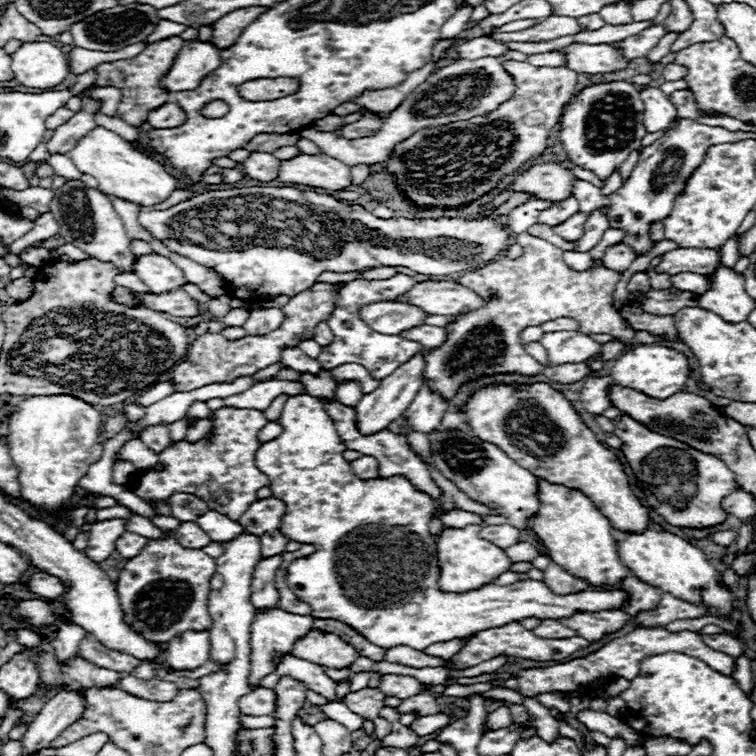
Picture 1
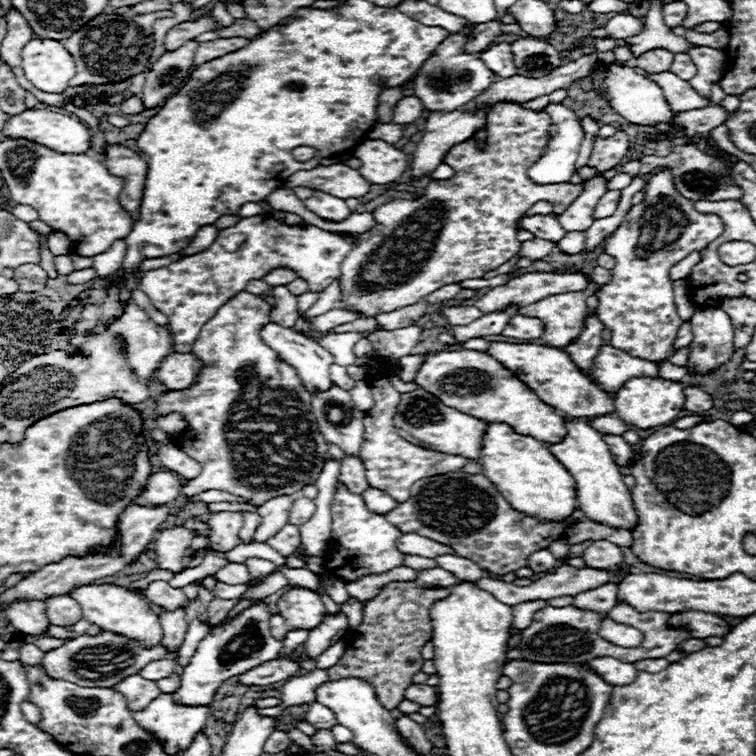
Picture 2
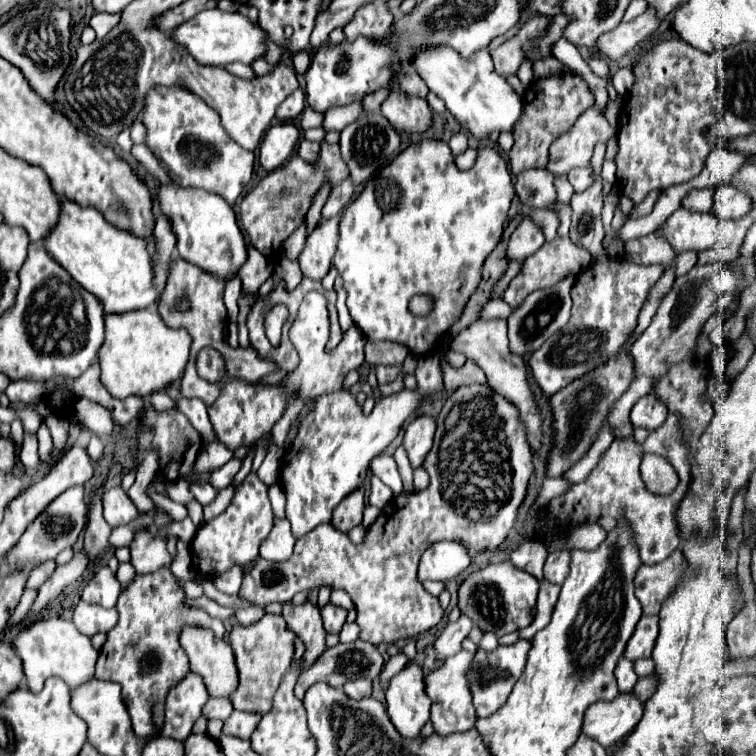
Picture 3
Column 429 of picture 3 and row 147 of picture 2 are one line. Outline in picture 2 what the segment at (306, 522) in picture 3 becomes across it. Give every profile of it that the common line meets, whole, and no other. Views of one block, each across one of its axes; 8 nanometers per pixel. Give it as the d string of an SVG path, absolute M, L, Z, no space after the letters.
M384 140L360 142L354 148L354 156L362 162L358 170L370 184L390 184L408 166L408 156Z

